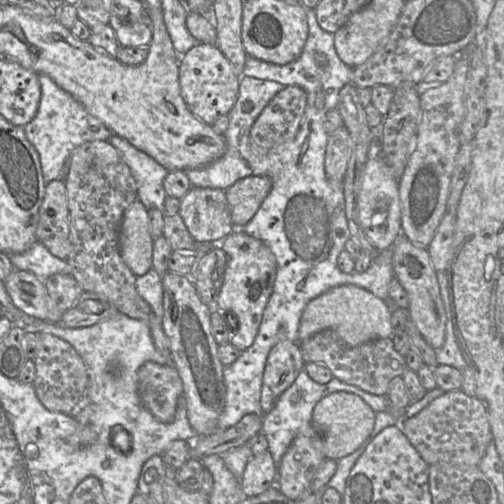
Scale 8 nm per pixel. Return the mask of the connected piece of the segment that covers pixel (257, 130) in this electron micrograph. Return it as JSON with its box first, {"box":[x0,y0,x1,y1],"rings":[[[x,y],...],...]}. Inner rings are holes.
{"box":[250,86,307,149],"rings":[[[285,86],[262,110],[250,129],[251,142],[259,149],[271,149],[291,140],[298,132],[307,106],[307,94],[299,86]]]}

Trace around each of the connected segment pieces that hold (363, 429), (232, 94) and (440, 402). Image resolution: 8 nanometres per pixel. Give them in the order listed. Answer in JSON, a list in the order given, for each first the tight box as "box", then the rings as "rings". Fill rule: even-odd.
[{"box":[312,391,376,460],"rings":[[[338,391],[322,398],[314,407],[312,425],[324,441],[326,459],[339,460],[356,451],[375,425],[376,412],[358,395]]]},{"box":[179,42,240,124],"rings":[[[198,42],[179,64],[180,94],[189,111],[206,124],[228,115],[239,95],[240,77],[216,45]]]},{"box":[399,389,494,467],"rings":[[[460,389],[445,392],[414,417],[401,419],[399,426],[429,466],[446,463],[476,467],[489,444],[494,443],[485,403]]]}]

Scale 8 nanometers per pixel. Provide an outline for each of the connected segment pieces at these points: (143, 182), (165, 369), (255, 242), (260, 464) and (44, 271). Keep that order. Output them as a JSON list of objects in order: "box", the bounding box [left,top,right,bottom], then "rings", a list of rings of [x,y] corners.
[{"box":[108,135,169,213],"rings":[[[112,135],[108,142],[119,151],[130,168],[137,187],[137,198],[147,210],[157,208],[164,213],[164,202],[167,195],[163,181],[169,171],[124,138]]]},{"box":[138,363,184,423],"rings":[[[144,363],[138,371],[138,390],[143,405],[157,420],[163,423],[174,421],[178,399],[183,395],[184,388],[182,378],[172,364]]]},{"box":[216,228,277,351],"rings":[[[235,228],[218,245],[227,255],[224,282],[218,295],[216,309],[232,312],[238,320],[238,328],[232,334],[230,343],[240,351],[249,348],[258,333],[264,309],[273,292],[277,262],[269,247],[261,240]]]},{"box":[240,450,277,497],"rings":[[[267,450],[250,458],[240,484],[245,497],[254,497],[264,493],[270,486],[276,485],[276,480],[277,468]]]},{"box":[7,241,71,282],"rings":[[[37,241],[22,253],[7,254],[15,270],[29,271],[45,282],[53,274],[71,275],[71,266],[49,252],[43,243]]]}]

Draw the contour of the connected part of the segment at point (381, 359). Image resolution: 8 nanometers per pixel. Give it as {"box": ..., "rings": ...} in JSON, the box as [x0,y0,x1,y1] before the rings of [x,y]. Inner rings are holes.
{"box":[299,330,407,396],"rings":[[[322,330],[299,342],[299,345],[305,363],[324,364],[338,380],[379,396],[387,396],[391,380],[401,377],[407,369],[405,356],[395,350],[392,338],[350,345],[334,331]]]}

